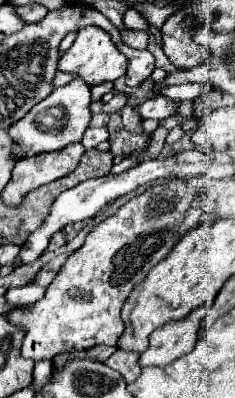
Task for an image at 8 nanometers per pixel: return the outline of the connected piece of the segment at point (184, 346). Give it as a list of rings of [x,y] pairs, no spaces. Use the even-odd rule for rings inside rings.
[[[201,307],[191,311],[187,319],[179,319],[173,323],[165,323],[149,337],[149,349],[141,353],[141,367],[157,365],[163,367],[173,359],[189,353],[197,341],[197,333],[201,327]]]

